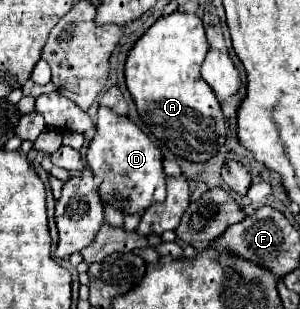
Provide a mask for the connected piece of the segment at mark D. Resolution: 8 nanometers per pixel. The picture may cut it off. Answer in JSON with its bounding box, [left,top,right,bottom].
[85,107,165,213]

